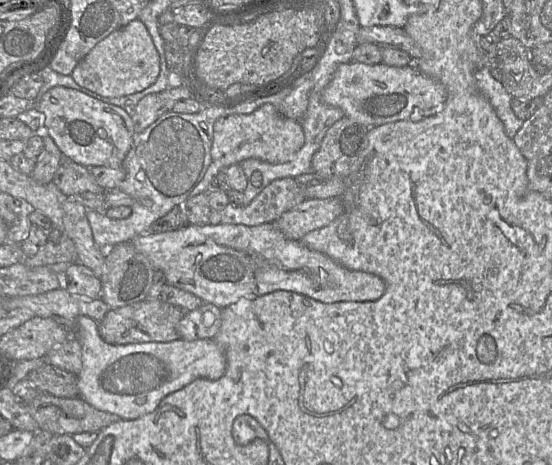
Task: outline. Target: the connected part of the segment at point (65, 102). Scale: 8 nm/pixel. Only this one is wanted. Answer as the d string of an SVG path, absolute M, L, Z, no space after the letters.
M55 86L43 95L37 95L37 108L44 114L45 123L42 130L34 134L42 138L49 135L61 153L68 159L85 167L107 166L118 168L132 149L135 130L131 116L122 108L95 99L78 90Z

